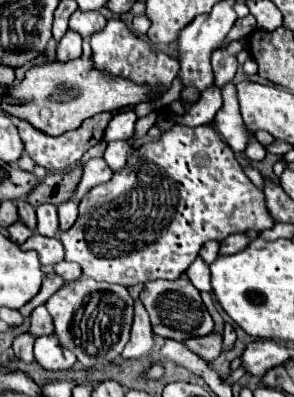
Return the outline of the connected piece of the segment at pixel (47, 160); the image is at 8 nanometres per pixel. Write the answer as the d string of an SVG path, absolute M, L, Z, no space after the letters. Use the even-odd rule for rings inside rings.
M99 113L99 115L89 117L87 121L83 121L77 129L73 129L69 133L63 133L61 137L49 137L47 133L41 133L39 129L33 129L29 125L29 121L19 121L17 129L19 129L19 135L21 135L23 143L25 143L25 153L37 165L45 167L47 171L65 171L69 165L77 163L89 147L93 147L95 143L99 143L103 139L103 133L105 133L105 129L107 129L107 125L109 125L111 119L113 119L111 113Z

